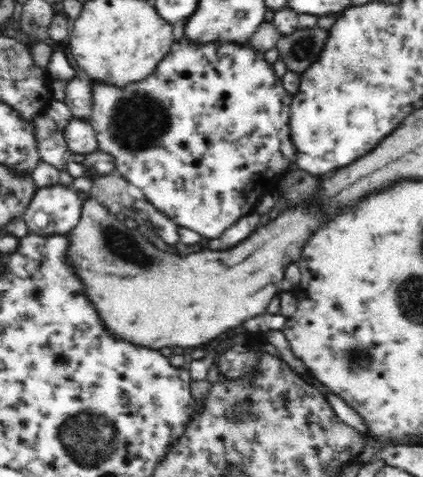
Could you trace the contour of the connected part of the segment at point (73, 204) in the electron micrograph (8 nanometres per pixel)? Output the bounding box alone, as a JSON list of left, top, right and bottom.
[22,181,84,236]

